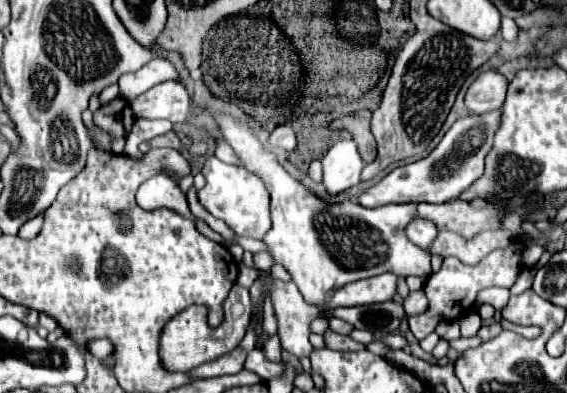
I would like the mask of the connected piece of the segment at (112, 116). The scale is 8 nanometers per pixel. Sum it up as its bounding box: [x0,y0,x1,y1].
[93,98,135,154]

